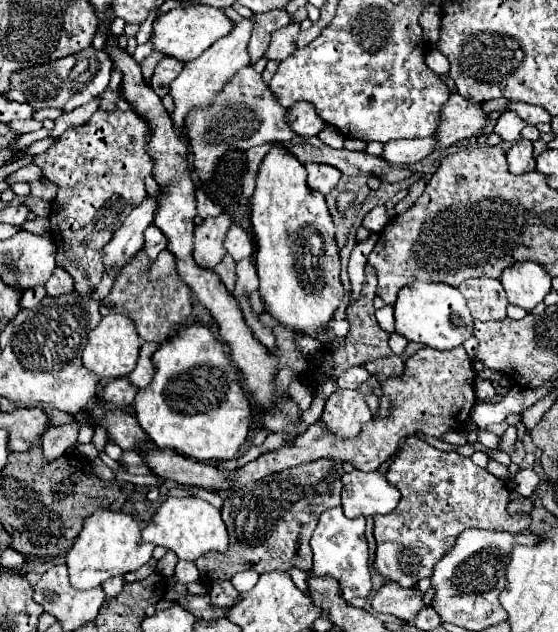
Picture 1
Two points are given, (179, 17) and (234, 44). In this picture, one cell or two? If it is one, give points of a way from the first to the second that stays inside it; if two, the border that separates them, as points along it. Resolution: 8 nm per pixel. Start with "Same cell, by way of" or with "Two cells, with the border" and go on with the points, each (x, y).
Two cells, with the border (185, 63), (195, 60), (200, 54), (208, 50), (210, 46), (217, 43), (219, 39), (229, 36), (230, 32), (233, 32), (235, 24)

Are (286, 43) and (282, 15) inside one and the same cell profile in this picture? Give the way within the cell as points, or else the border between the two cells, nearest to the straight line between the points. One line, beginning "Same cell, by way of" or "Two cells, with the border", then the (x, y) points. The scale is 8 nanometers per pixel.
Two cells, with the border (264, 57), (267, 47), (270, 45), (273, 31), (279, 30), (280, 28), (283, 28), (284, 26), (287, 26), (290, 23)

